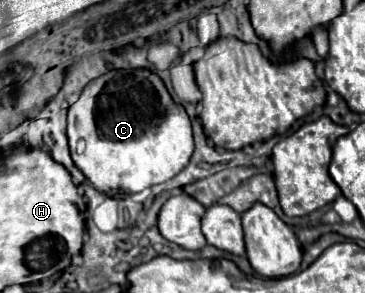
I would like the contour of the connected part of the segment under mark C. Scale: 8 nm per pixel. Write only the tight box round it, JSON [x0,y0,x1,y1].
[68,68,194,194]

